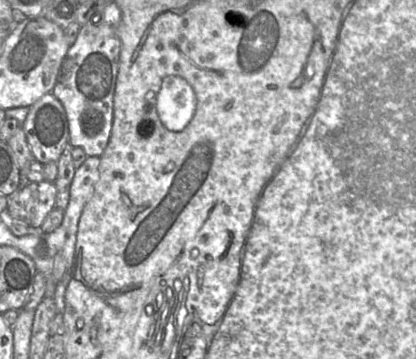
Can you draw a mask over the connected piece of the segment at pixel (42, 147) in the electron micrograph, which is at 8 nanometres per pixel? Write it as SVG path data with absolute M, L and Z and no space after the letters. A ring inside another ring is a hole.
M51 92L29 107L21 127L30 150L39 163L57 162L69 144L66 111Z

